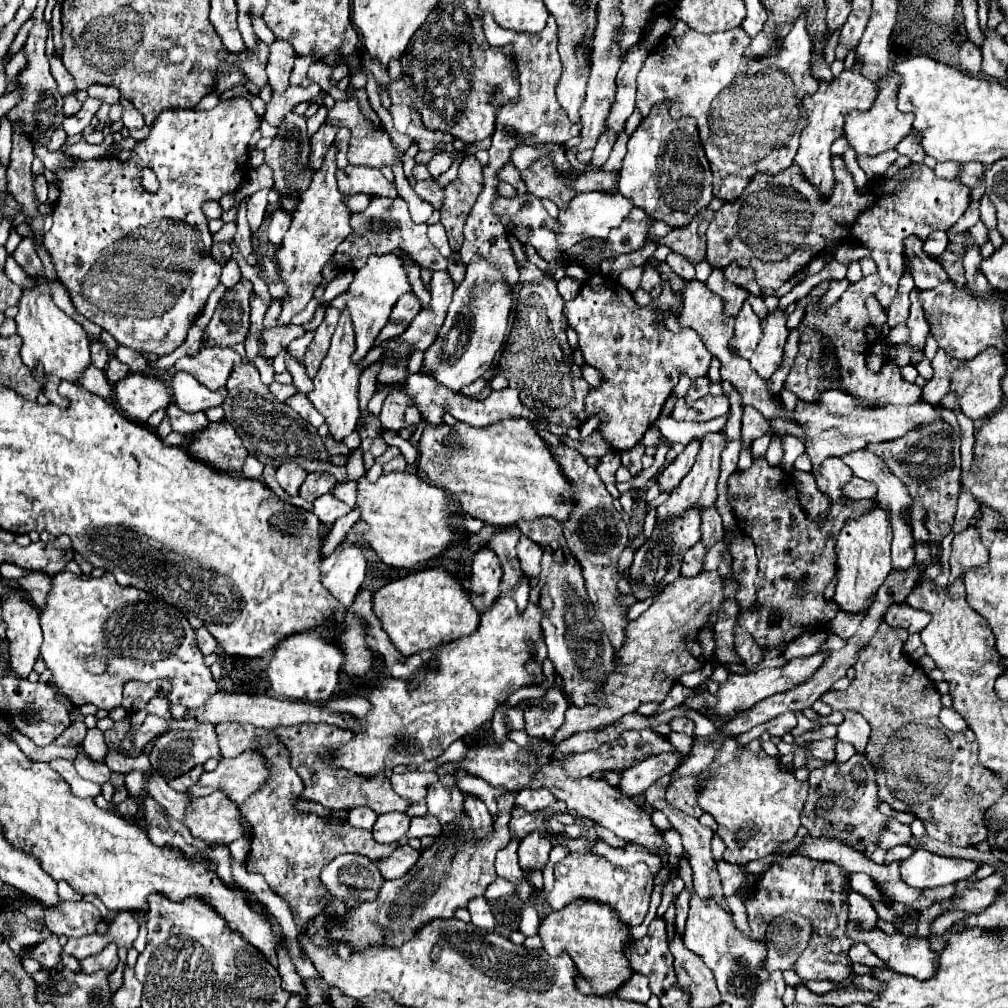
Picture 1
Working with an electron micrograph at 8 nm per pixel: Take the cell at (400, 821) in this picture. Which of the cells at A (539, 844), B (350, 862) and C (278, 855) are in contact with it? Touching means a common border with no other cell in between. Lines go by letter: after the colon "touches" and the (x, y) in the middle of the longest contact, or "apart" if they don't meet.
A: apart
B: apart
C: touches (380, 842)

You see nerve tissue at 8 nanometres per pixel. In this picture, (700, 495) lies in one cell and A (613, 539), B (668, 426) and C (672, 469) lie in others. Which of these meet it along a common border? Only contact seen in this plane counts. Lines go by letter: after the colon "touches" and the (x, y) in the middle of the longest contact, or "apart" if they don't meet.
A: apart
B: touches (709, 434)
C: touches (692, 466)

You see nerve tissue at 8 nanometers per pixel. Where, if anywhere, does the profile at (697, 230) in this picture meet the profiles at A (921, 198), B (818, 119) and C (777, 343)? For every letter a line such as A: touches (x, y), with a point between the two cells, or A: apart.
A: touches (705, 235)
B: apart
C: apart

